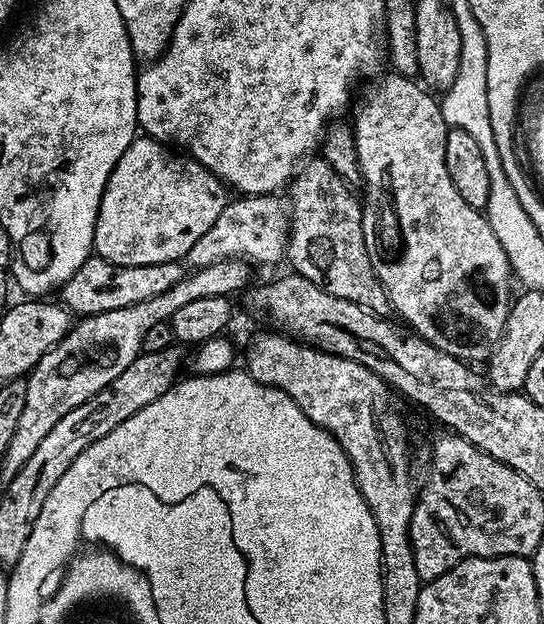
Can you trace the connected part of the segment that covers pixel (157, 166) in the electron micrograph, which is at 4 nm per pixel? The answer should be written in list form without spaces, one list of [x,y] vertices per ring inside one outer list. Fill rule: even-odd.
[[[136,137],[128,149],[124,149],[124,157],[116,161],[116,169],[112,169],[108,177],[96,217],[94,251],[116,265],[156,265],[181,260],[188,249],[192,249],[192,245],[196,245],[196,241],[216,225],[216,217],[224,213],[227,202],[226,184],[207,167],[156,139]]]

